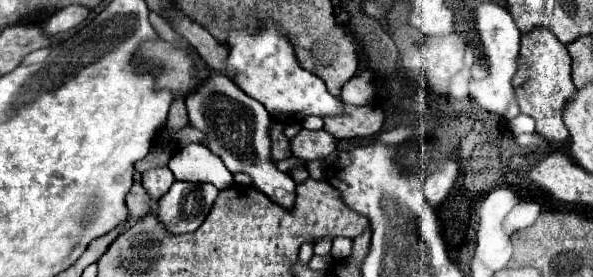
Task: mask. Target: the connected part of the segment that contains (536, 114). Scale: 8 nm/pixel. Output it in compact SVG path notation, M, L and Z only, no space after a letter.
M537 28L535 32L523 34L519 72L515 74L513 88L523 114L529 114L537 122L537 132L549 142L567 142L569 130L563 124L563 108L567 100L577 92L571 82L571 58L565 44L559 44L551 32Z

